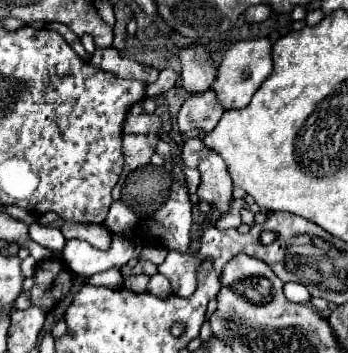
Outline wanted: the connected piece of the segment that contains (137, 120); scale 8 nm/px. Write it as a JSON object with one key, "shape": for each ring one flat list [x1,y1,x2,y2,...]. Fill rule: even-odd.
{"shape":[[128,115,124,121,124,133,158,133,160,119,156,115]]}

